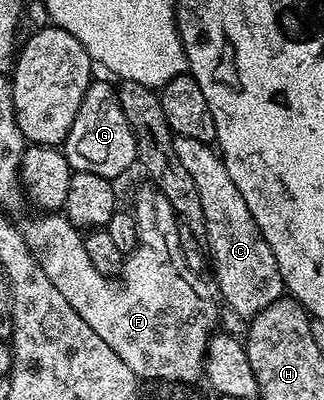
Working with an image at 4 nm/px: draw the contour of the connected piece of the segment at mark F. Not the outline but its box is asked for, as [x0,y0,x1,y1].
[22,186,217,384]

